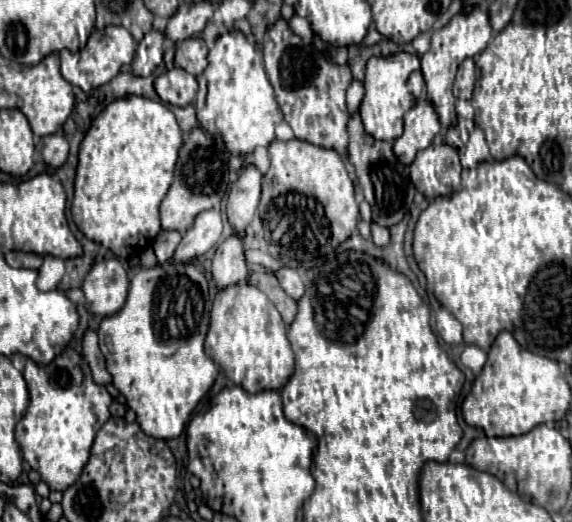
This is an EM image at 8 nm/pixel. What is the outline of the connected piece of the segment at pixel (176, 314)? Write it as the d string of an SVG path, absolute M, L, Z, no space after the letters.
M170 260L154 268L138 270L132 276L126 304L116 314L106 316L100 322L98 328L100 350L106 356L106 366L108 372L112 374L112 384L120 390L128 406L136 412L136 420L142 426L142 430L154 438L170 440L180 436L192 410L210 390L210 386L218 376L216 364L204 354L204 338L208 332L210 306L212 304L208 298L206 276L194 264Z

